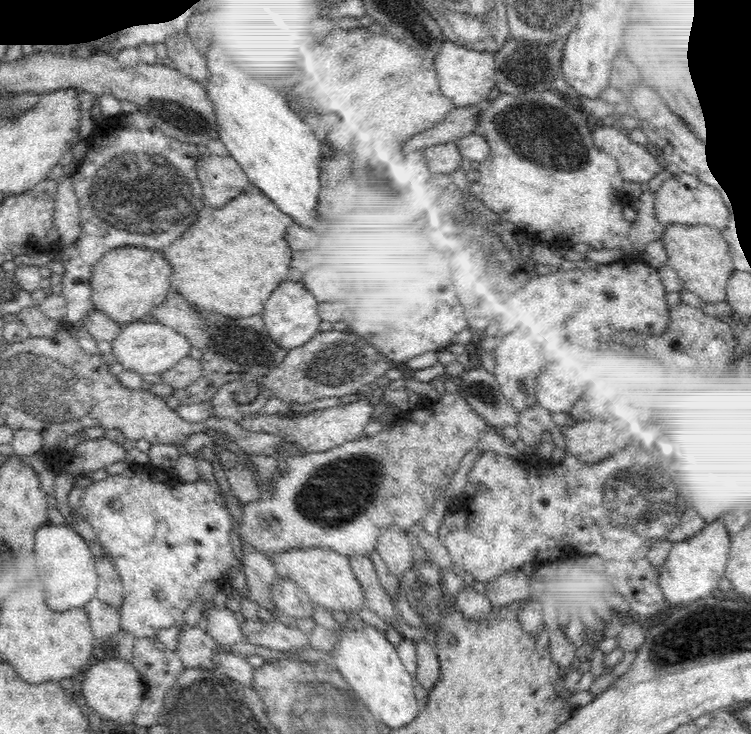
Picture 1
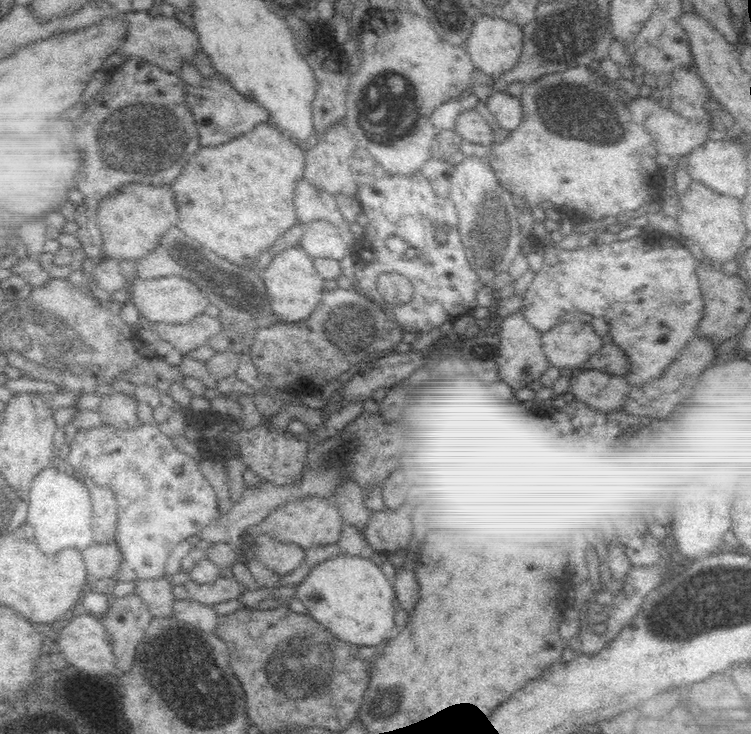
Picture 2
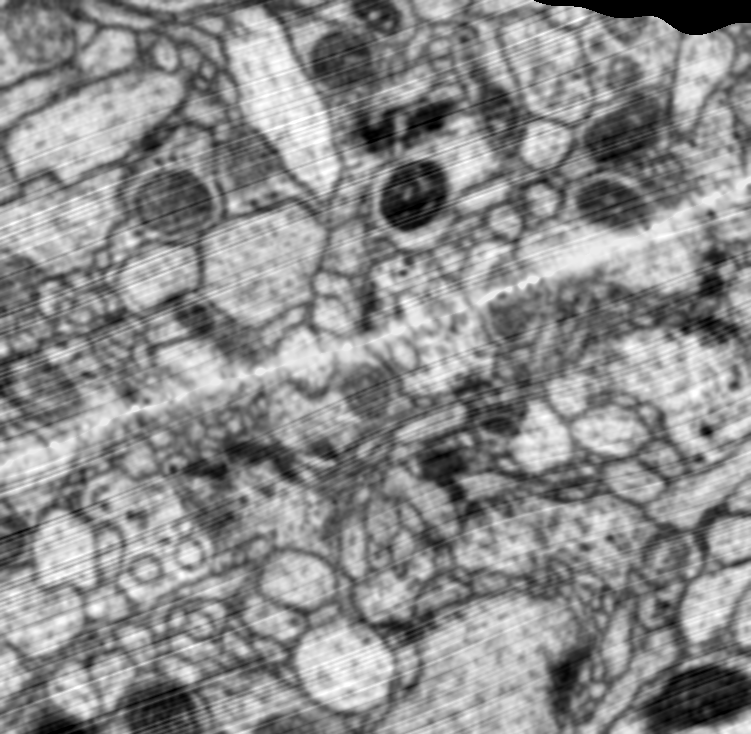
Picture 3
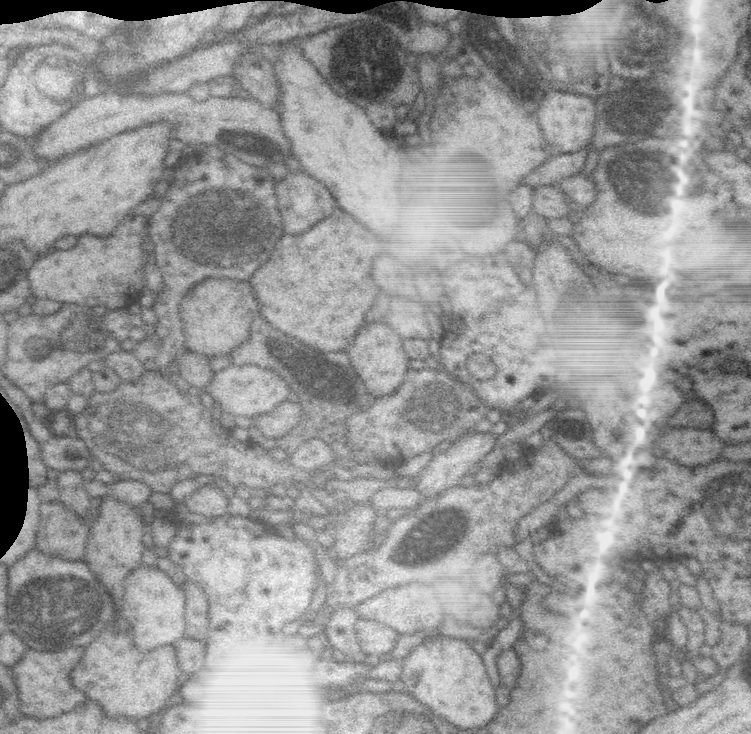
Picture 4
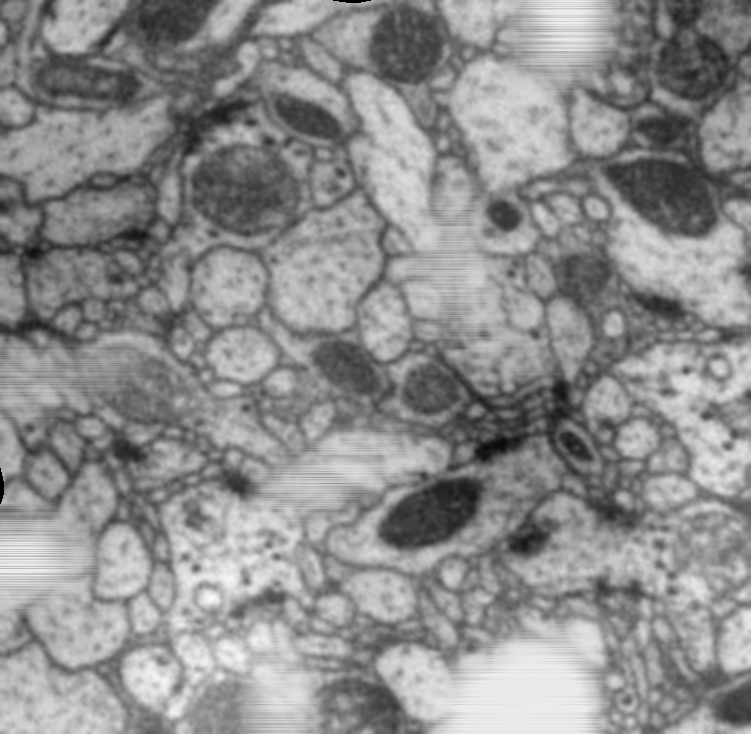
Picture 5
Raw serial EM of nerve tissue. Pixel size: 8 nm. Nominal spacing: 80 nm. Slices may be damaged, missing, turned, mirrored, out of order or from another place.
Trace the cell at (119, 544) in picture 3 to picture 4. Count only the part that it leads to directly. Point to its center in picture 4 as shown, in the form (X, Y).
(196, 617)

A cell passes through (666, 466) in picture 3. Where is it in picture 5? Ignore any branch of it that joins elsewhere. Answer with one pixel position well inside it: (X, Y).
(671, 456)

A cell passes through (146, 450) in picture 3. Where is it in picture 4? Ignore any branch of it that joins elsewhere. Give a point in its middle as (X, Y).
(211, 501)

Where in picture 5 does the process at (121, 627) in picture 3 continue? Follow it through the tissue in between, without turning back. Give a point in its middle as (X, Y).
(231, 652)

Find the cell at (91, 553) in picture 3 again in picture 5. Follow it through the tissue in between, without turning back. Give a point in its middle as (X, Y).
(124, 566)

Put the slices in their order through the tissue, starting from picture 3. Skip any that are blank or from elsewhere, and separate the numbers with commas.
3, 2, 4, 1, 5

